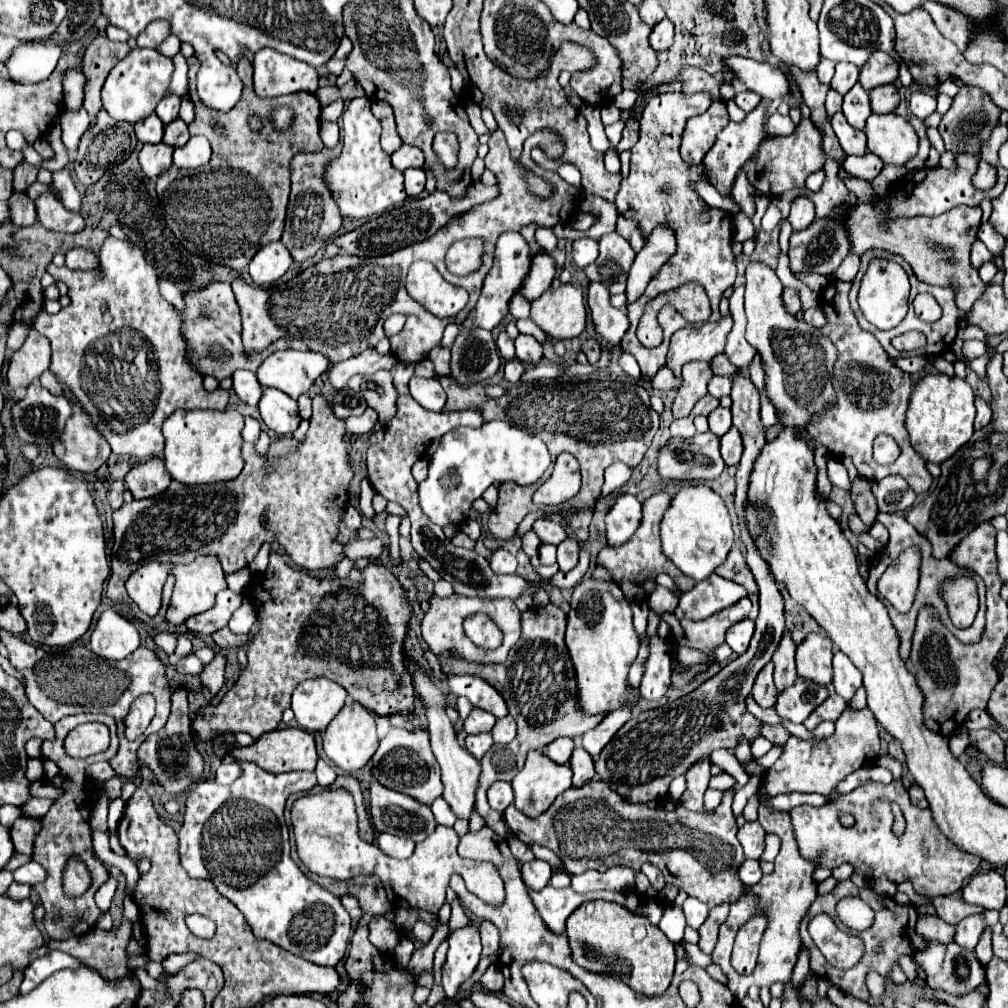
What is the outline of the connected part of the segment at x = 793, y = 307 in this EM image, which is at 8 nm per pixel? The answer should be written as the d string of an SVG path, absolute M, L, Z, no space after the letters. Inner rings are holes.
M783 289L783 301L785 301L785 309L789 309L789 313L797 313L801 309L801 301L799 301L799 295L795 289Z

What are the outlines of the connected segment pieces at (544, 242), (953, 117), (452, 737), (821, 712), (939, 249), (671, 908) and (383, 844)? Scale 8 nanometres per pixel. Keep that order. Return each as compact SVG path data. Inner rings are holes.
M537 229L535 239L537 239L541 251L545 251L545 253L551 253L555 249L555 245L557 245L557 237L553 235L551 229Z
M965 85L959 89L959 93L953 99L951 109L943 115L939 133L945 141L945 149L951 153L979 153L981 143L989 139L989 133L999 123L1001 109L993 105L993 99L985 95L983 89L977 89L973 85ZM969 123L973 127L973 135L959 143L953 135L957 125Z
M405 657L405 665L413 677L413 685L415 685L415 693L419 693L427 705L427 731L429 731L429 739L431 739L431 749L433 755L437 757L439 765L441 765L441 781L445 781L445 789L443 789L443 797L445 801L451 805L451 809L455 811L457 817L469 819L471 809L475 805L475 789L477 789L477 779L479 779L479 771L481 765L475 757L471 757L465 749L461 749L461 745L457 743L457 735L453 729L453 723L447 719L445 715L445 699L443 699L443 691L439 687L435 687L431 683L431 677L427 673L423 673L423 669L419 669L415 663L409 661L409 657Z
M831 691L829 697L805 719L805 727L807 727L807 729L813 729L813 727L817 727L821 721L837 721L837 719L841 717L841 713L843 713L845 707L847 707L845 699L839 697L835 691Z
M855 201L849 207L841 209L841 215L845 231L849 231L849 245L853 245L853 253L861 255L867 249L885 249L901 255L913 267L913 273L919 281L933 285L955 285L959 289L957 305L965 313L983 295L985 283L979 279L977 269L973 269L969 261L969 251L977 239L981 223L979 207L959 205L939 217L913 217L885 223L877 215L875 203Z
M667 905L663 919L661 919L661 931L673 941L679 943L683 939L683 929L685 929L685 919L683 911L675 905Z
M389 833L377 835L375 843L385 855L395 857L395 859L407 859L415 849L415 843L409 841L407 837L397 837L397 835L389 835Z

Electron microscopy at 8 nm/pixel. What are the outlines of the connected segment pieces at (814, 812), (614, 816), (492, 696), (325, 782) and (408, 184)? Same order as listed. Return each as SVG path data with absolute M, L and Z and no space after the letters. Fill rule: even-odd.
M901 781L891 783L863 783L837 801L829 801L823 807L799 805L789 811L791 825L797 837L799 853L813 861L817 867L839 867L843 863L853 865L855 875L865 879L877 879L885 875L893 883L911 881L915 891L925 897L951 895L963 887L963 883L977 871L981 859L959 851L933 823L929 809L917 809L909 801L907 789ZM897 803L907 819L907 831L901 837L891 833L891 805ZM839 813L851 813L855 817L855 827L843 827L839 823Z
M589 781L583 787L571 787L561 793L553 805L535 819L525 817L515 805L509 805L503 815L517 839L529 847L543 845L551 851L559 851L567 871L573 875L585 873L587 869L599 869L601 865L631 867L639 871L643 863L653 863L663 871L665 879L669 879L667 883L677 885L681 891L713 909L723 901L737 901L745 891L745 885L737 877L737 869L745 857L735 837L737 823L731 813L733 795L735 789L725 791L723 801L713 813L689 813L671 799L631 805L603 781ZM673 847L681 847L687 853L679 853L679 857L663 853Z
M457 675L449 677L449 691L457 697L467 697L473 707L481 707L489 713L493 713L497 719L507 715L507 705L501 695L497 695L497 689L489 685L487 681L481 681L481 677L471 675Z
M323 759L317 761L315 773L317 773L317 783L319 783L321 787L329 787L329 785L335 781L335 777L337 777L337 769L335 769L331 763L323 761Z
M407 169L405 173L405 191L409 197L419 197L425 189L425 173L421 169Z

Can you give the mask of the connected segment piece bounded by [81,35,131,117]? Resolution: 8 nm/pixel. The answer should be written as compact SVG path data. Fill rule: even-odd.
M97 35L85 49L83 55L83 75L87 79L85 83L85 97L83 107L85 111L95 117L101 109L101 87L109 75L109 71L129 53L127 43L115 43L109 41L105 35Z

